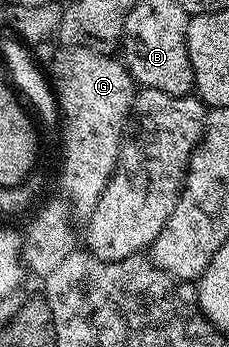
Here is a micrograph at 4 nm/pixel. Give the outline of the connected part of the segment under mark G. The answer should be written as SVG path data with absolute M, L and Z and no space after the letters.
M66 48L65 50L62 50L62 53L60 53L54 61L51 62L50 72L48 68L49 79L54 79L54 84L52 83L52 91L53 95L56 97L57 107L60 109L60 120L61 123L66 123L62 128L62 140L66 143L66 157L61 157L60 171L62 170L62 188L66 191L64 196L75 217L82 216L81 218L89 218L92 214L92 210L96 206L96 202L100 198L100 194L104 194L104 186L108 186L110 175L114 173L118 167L118 151L122 149L124 133L127 131L128 121L131 119L132 109L136 103L136 85L134 83L134 78L131 76L130 71L126 69L125 63L118 58L113 60L114 58L113 55L105 52L93 52L90 48Z

